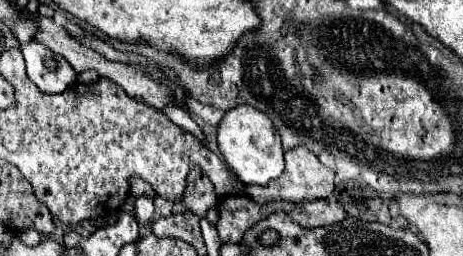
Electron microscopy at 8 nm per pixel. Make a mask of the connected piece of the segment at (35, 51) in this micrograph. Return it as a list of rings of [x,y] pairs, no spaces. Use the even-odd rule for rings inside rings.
[[[36,39],[18,47],[26,59],[30,81],[34,81],[44,93],[62,93],[76,83],[76,71],[70,63],[60,55],[54,55],[42,43],[36,43]]]

